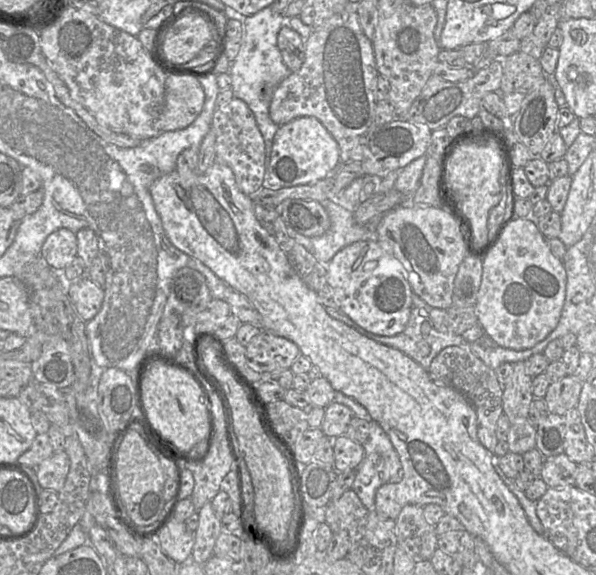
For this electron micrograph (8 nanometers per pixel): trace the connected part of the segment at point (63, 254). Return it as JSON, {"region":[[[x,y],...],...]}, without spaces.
{"region":[[[66,228],[51,233],[44,241],[40,256],[54,269],[64,269],[77,256],[76,234]]]}

